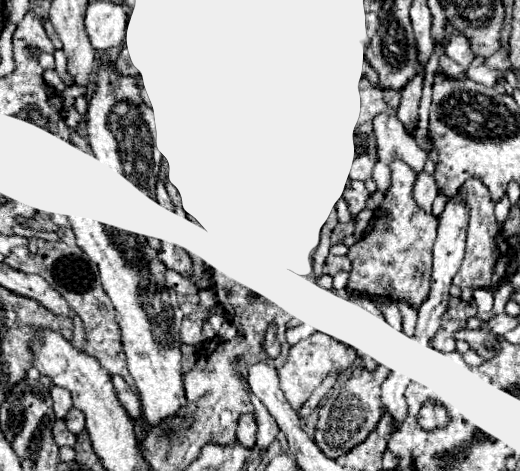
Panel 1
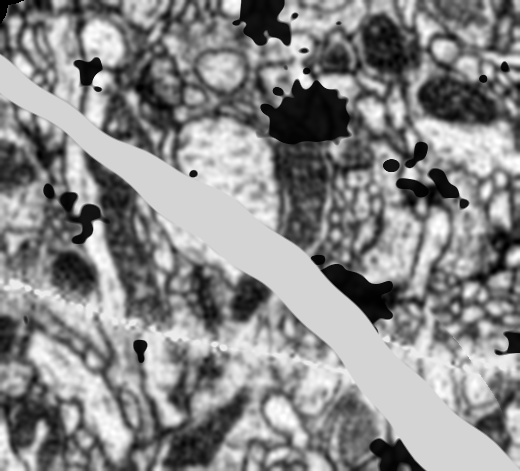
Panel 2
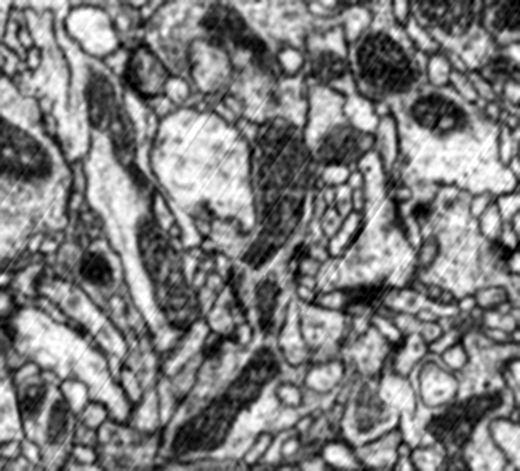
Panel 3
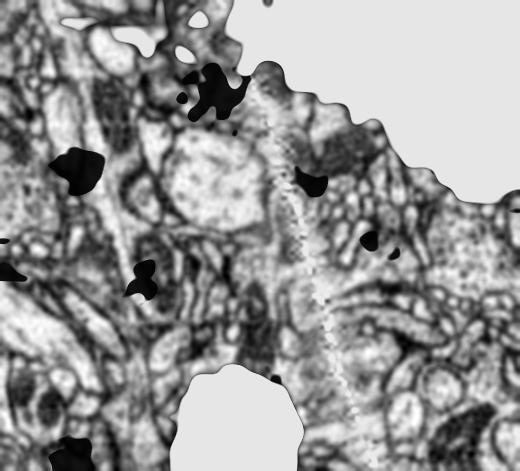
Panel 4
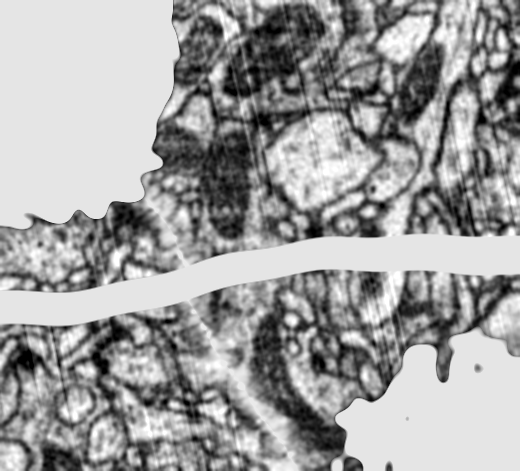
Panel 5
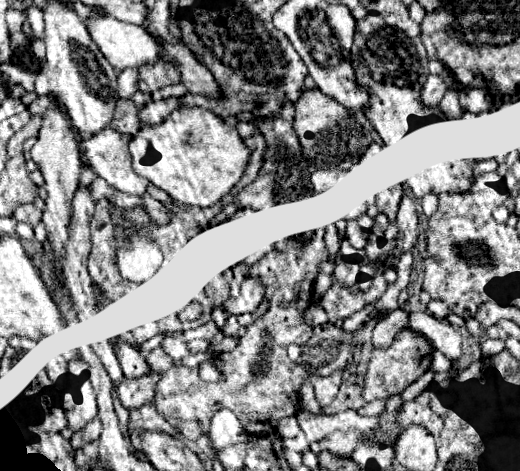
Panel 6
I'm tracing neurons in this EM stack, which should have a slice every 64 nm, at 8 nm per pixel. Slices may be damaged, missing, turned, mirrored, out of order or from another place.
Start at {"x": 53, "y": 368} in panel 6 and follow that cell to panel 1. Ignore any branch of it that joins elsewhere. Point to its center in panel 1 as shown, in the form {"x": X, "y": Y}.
{"x": 62, "y": 398}

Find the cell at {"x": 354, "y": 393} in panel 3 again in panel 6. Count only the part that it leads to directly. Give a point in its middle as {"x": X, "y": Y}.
{"x": 391, "y": 370}

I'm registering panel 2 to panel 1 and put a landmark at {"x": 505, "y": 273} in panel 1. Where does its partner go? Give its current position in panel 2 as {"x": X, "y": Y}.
{"x": 492, "y": 258}

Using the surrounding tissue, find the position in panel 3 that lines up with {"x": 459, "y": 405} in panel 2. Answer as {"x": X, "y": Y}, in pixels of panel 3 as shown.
{"x": 412, "y": 403}

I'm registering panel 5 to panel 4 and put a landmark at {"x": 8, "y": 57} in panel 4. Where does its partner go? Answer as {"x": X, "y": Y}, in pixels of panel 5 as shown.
{"x": 517, "y": 39}

